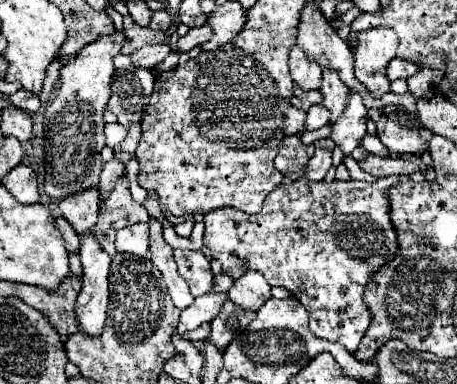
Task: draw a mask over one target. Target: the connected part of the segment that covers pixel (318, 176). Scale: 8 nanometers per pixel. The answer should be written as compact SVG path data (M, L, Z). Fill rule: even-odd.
M315 150L315 154L311 156L311 160L305 166L305 176L309 182L319 182L325 178L329 168L331 168L331 152Z

